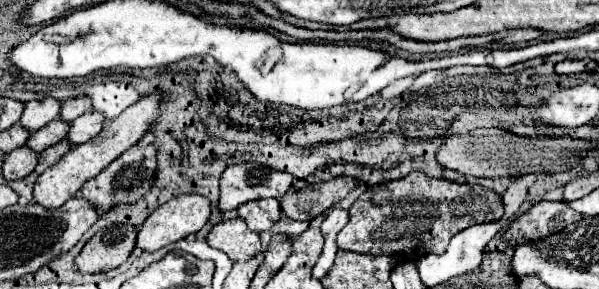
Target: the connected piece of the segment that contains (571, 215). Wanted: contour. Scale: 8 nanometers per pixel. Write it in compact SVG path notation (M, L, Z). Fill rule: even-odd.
M540 201L536 203L528 213L524 213L516 223L516 233L522 241L536 241L542 237L548 237L560 229L564 229L568 223L580 221L580 213L570 209L564 201L548 203Z

